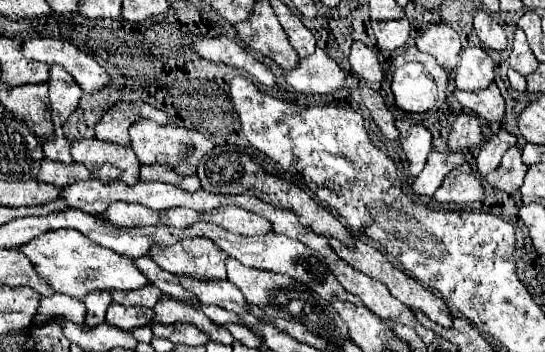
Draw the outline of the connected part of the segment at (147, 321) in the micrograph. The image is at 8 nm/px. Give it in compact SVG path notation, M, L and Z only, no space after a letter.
M112 302L108 306L106 312L106 324L132 332L134 328L140 326L150 326L154 318L154 310L152 308L140 308L140 306L120 306L116 302Z

